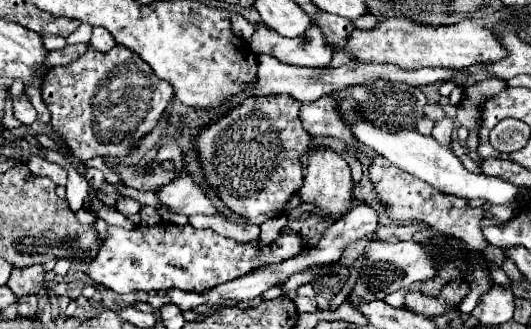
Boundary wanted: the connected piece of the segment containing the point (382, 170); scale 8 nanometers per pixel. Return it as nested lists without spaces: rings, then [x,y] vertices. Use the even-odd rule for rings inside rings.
[[[374,156],[372,158],[370,180],[376,186],[378,200],[382,200],[384,204],[388,204],[388,208],[390,208],[388,216],[394,222],[408,224],[410,220],[420,220],[420,222],[430,224],[438,232],[444,232],[444,234],[450,234],[454,238],[464,240],[470,250],[482,252],[488,246],[488,240],[484,238],[482,228],[480,228],[480,220],[484,216],[482,208],[468,208],[468,202],[464,198],[442,194],[440,190],[436,190],[434,186],[428,186],[420,178],[416,178],[416,176],[404,172],[404,170],[398,170],[396,166],[392,166],[382,156]]]

